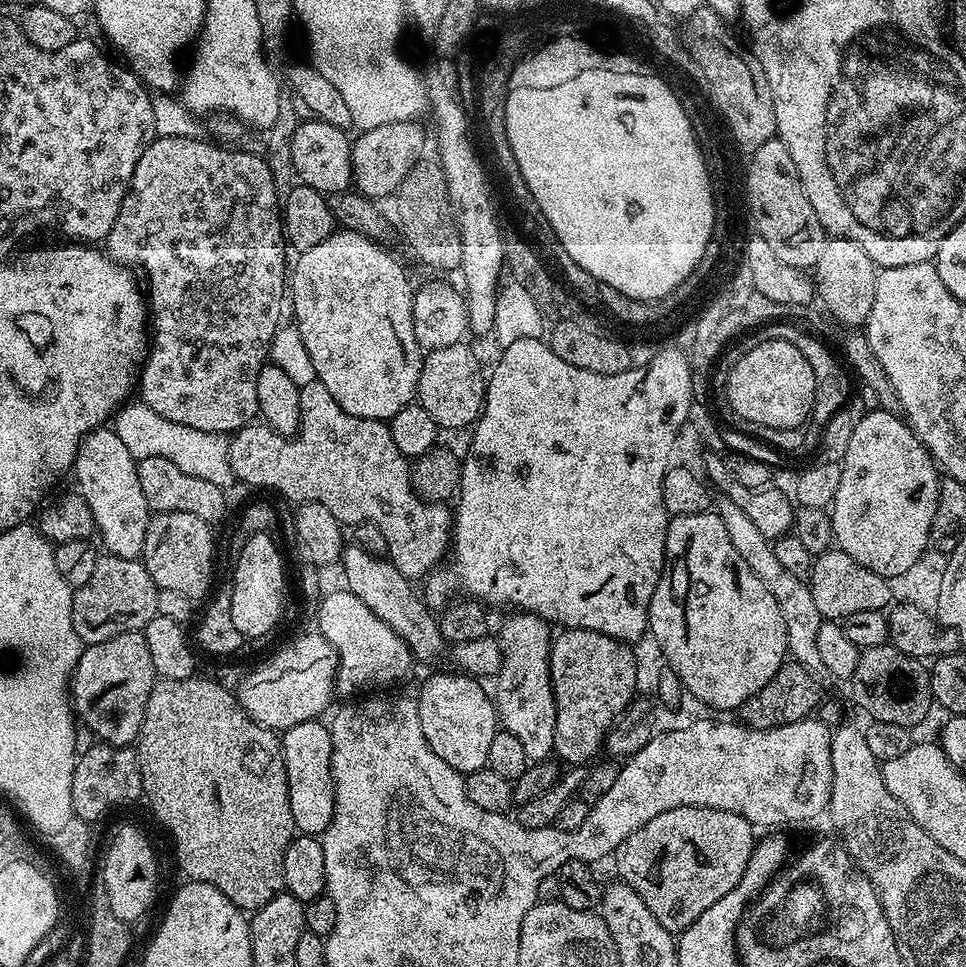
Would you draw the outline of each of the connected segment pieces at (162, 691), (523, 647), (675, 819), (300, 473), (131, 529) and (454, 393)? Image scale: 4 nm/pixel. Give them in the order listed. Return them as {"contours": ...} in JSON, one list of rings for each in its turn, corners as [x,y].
{"contours":[[[[199,675],[185,680],[160,680],[152,688],[150,698],[146,702],[146,714],[142,722],[140,738],[134,745],[136,759],[140,761],[140,773],[144,783],[143,795],[148,796],[148,804],[152,812],[168,827],[172,840],[176,843],[176,860],[185,872],[188,880],[201,880],[212,884],[236,908],[251,914],[257,912],[270,898],[274,898],[284,887],[284,855],[290,842],[297,835],[296,823],[290,814],[290,794],[286,782],[286,762],[284,761],[284,746],[281,737],[275,731],[258,722],[254,722],[240,707],[237,693],[230,688],[223,688],[214,678],[200,680]]],[[[516,610],[505,616],[508,617],[505,618],[500,632],[498,631],[500,648],[504,652],[504,657],[502,658],[502,666],[494,677],[494,683],[496,683],[496,692],[494,691],[496,714],[503,731],[514,734],[514,738],[518,738],[518,743],[526,749],[528,761],[544,762],[556,751],[554,746],[556,699],[552,689],[552,675],[550,674],[550,662],[548,661],[548,656],[552,653],[550,641],[553,639],[554,632],[547,620],[542,619],[541,616],[536,616],[533,612]]],[[[690,806],[666,810],[620,843],[614,853],[615,871],[650,906],[650,914],[664,929],[679,934],[738,886],[756,846],[752,832],[750,821],[726,810]]],[[[318,379],[300,385],[300,431],[295,436],[283,436],[263,422],[253,422],[229,439],[228,457],[232,475],[239,483],[241,480],[252,488],[269,488],[292,500],[293,505],[318,502],[344,526],[378,526],[378,530],[382,530],[382,538],[386,538],[387,559],[410,581],[427,577],[449,555],[454,531],[453,509],[447,503],[423,500],[416,495],[412,488],[409,457],[403,456],[398,446],[394,446],[394,438],[390,438],[385,421],[346,414],[346,410],[334,402],[334,394],[330,394]]],[[[108,426],[95,428],[80,442],[76,455],[74,473],[78,494],[90,506],[90,514],[95,531],[100,532],[99,543],[105,544],[107,551],[114,556],[137,559],[144,551],[146,526],[150,509],[138,482],[138,461],[126,450],[122,438]]],[[[461,342],[427,353],[420,365],[415,399],[428,411],[430,418],[434,418],[434,422],[441,429],[471,429],[484,410],[486,368],[480,365],[475,350],[467,348],[466,345],[467,343]]]]}

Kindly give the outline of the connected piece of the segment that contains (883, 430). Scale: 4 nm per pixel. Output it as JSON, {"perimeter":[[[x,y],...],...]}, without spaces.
{"perimeter":[[[868,410],[862,420],[854,426],[853,433],[850,435],[850,444],[846,447],[846,454],[839,466],[842,478],[838,481],[838,494],[834,494],[834,502],[830,506],[832,539],[835,547],[841,552],[850,554],[850,558],[854,558],[854,562],[866,566],[866,570],[874,570],[874,574],[879,576],[889,578],[905,573],[930,548],[931,520],[934,518],[935,508],[938,506],[942,472],[931,454],[928,453],[928,447],[917,438],[916,431],[903,415],[881,410]]]}

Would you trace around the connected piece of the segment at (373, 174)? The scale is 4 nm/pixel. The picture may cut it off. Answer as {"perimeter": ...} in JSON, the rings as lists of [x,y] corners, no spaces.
{"perimeter":[[[414,120],[386,122],[386,126],[363,129],[360,137],[351,141],[352,145],[352,184],[355,191],[380,202],[383,196],[391,197],[400,189],[402,178],[419,160],[425,159],[424,132]]]}

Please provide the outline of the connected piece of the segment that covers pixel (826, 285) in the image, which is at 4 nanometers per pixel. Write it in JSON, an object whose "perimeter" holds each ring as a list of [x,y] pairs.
{"perimeter":[[[829,238],[826,246],[822,246],[822,254],[814,269],[819,303],[824,303],[825,310],[838,323],[845,324],[845,329],[863,329],[870,318],[870,310],[874,307],[877,271],[874,257],[866,254],[858,242]]]}

